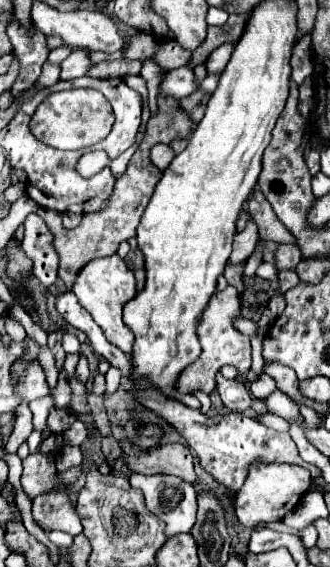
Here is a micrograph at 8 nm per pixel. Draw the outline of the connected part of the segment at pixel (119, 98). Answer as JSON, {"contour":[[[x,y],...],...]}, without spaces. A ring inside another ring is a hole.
{"contour":[[[83,75],[79,79],[79,87],[91,87],[107,95],[107,101],[113,107],[115,123],[111,133],[103,139],[101,145],[93,145],[91,149],[103,149],[107,151],[109,159],[119,157],[123,151],[127,151],[141,125],[141,111],[139,111],[139,99],[141,95],[127,87],[123,79],[91,79],[89,75]]]}

